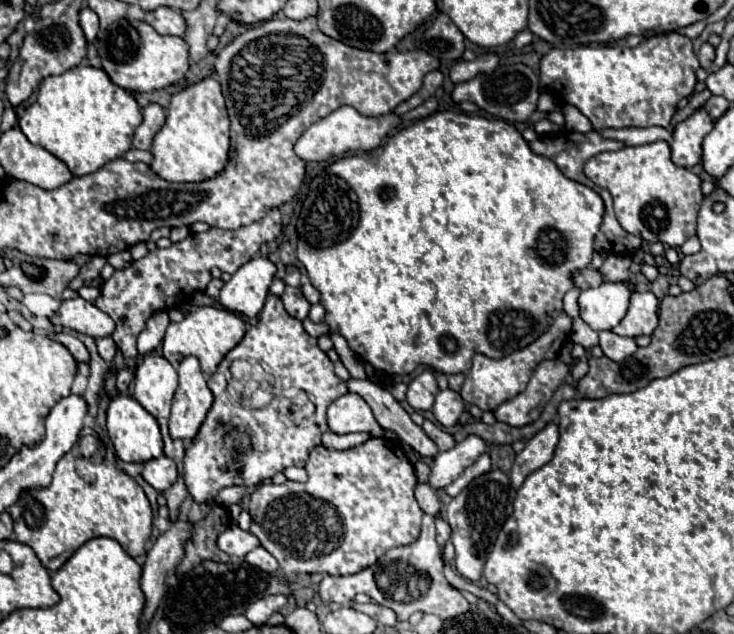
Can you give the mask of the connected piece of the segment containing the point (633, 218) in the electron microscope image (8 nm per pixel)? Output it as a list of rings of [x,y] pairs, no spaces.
[[[666,142],[624,146],[618,152],[596,154],[586,162],[584,174],[612,194],[616,218],[626,232],[650,244],[660,240],[672,248],[680,248],[696,234],[696,216],[704,198],[700,190],[702,180],[670,160],[670,146]]]

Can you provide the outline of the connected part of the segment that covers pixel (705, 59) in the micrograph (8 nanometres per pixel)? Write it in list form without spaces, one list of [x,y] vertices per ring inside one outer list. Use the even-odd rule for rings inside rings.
[[[708,42],[702,44],[702,48],[700,48],[700,52],[698,52],[698,60],[700,60],[700,66],[702,66],[704,70],[710,70],[712,60],[714,60],[714,48],[712,48]]]

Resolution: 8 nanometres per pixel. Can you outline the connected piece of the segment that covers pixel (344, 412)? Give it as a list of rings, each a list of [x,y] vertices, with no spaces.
[[[346,392],[334,400],[328,408],[328,426],[336,434],[368,432],[372,436],[382,436],[384,430],[376,424],[370,406],[356,394]]]

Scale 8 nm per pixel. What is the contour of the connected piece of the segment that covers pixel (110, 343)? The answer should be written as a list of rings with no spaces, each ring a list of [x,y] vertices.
[[[106,336],[106,338],[96,338],[96,346],[98,346],[98,354],[100,354],[106,362],[110,362],[110,360],[114,358],[114,354],[116,354],[116,344],[114,344],[114,340],[112,340],[110,336]]]

